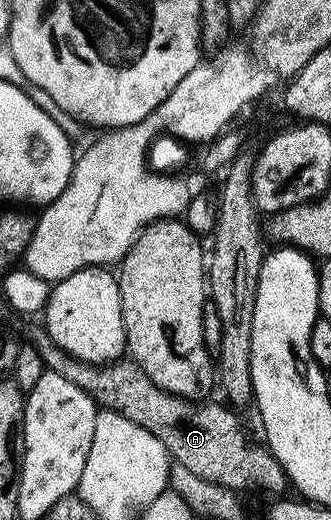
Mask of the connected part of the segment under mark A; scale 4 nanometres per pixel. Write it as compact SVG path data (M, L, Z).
M41 324L29 329L27 342L36 349L47 370L63 377L66 381L71 381L78 388L84 389L92 396L95 404L103 410L114 411L126 417L132 423L148 430L161 441L169 456L175 462L186 467L194 475L235 491L242 491L242 489L248 489L253 485L256 489L278 493L285 486L287 487L286 471L283 470L278 459L265 446L259 445L259 447L256 447L252 445L246 447L246 435L239 419L232 413L234 411L231 408L228 408L228 410L218 403L194 403L198 401L173 395L160 389L129 357L123 357L107 364L91 364L74 359L66 351L55 345L51 340L51 335Z

